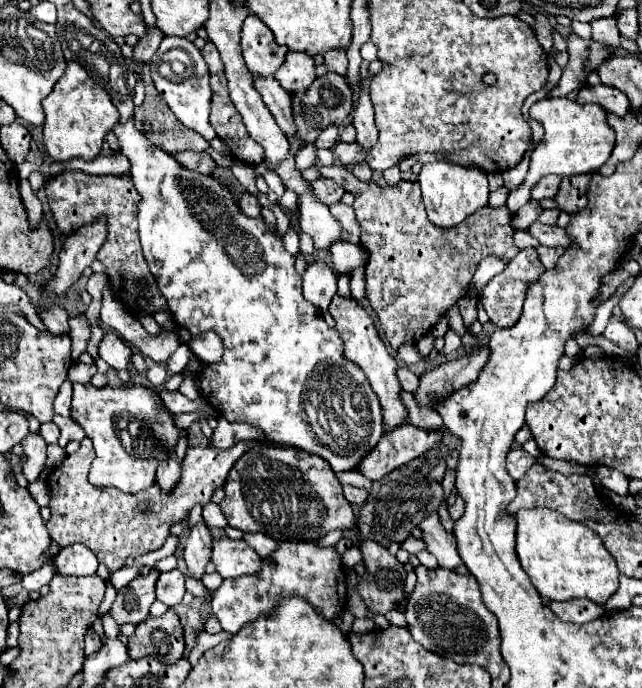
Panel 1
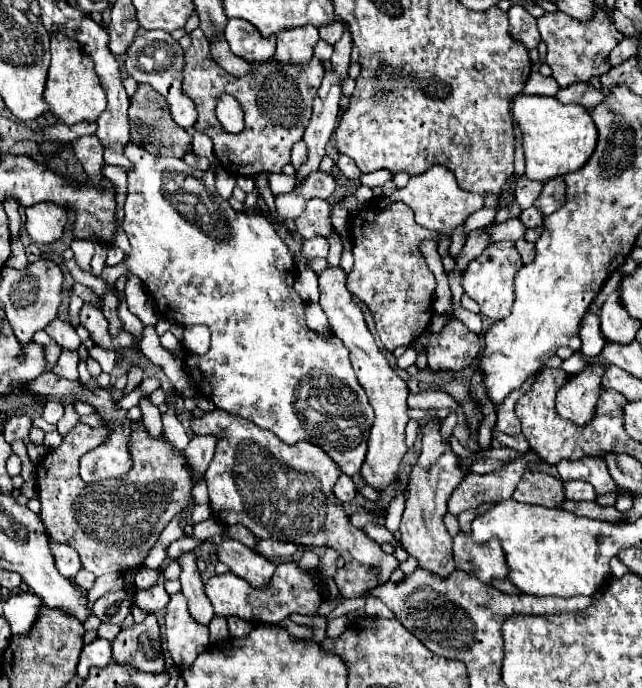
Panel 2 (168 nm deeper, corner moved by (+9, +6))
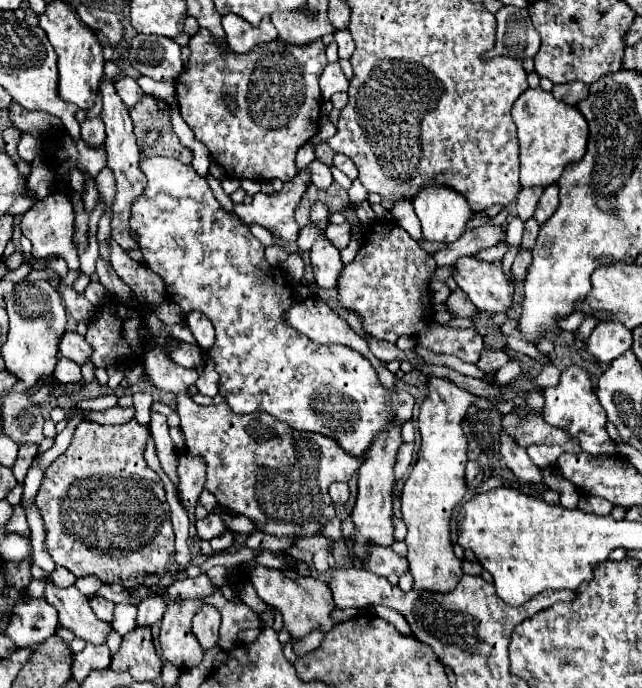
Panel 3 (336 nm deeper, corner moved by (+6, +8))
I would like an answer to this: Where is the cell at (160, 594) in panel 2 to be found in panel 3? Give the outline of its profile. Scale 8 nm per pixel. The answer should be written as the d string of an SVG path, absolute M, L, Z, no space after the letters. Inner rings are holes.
M157 596L157 598L145 598L137 604L139 612L137 612L137 626L153 626L155 622L159 622L165 614L165 602Z

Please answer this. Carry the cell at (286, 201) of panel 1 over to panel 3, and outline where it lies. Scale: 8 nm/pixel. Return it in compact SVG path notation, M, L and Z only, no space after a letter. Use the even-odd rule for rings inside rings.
M313 160L309 164L309 174L311 174L311 182L317 188L329 188L333 184L333 176L331 176L329 166L323 164L323 162L319 162L319 160Z

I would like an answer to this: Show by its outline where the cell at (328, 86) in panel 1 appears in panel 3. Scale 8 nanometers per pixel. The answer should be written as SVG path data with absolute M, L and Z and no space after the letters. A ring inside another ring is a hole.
M201 28L189 42L189 50L191 50L191 58L189 58L189 64L187 68L183 70L183 74L177 78L177 102L179 102L179 112L181 112L181 118L189 124L189 128L195 132L197 140L201 140L209 152L211 152L211 158L221 164L227 172L229 178L235 178L235 180L259 180L259 182L271 182L271 180L281 180L281 182L289 182L293 176L299 174L297 166L295 166L295 154L297 150L309 142L319 126L321 126L321 90L319 90L319 76L327 64L327 58L325 58L325 44L321 40L315 40L315 42L309 42L309 44L303 44L303 46L297 46L297 44L283 44L281 38L275 38L271 42L265 42L265 44L259 44L257 48L245 52L245 54L237 54L237 52L225 52L223 50L225 44L217 44L213 40L213 34L205 28ZM225 96L233 96L235 102L237 102L237 108L231 112L225 104Z

